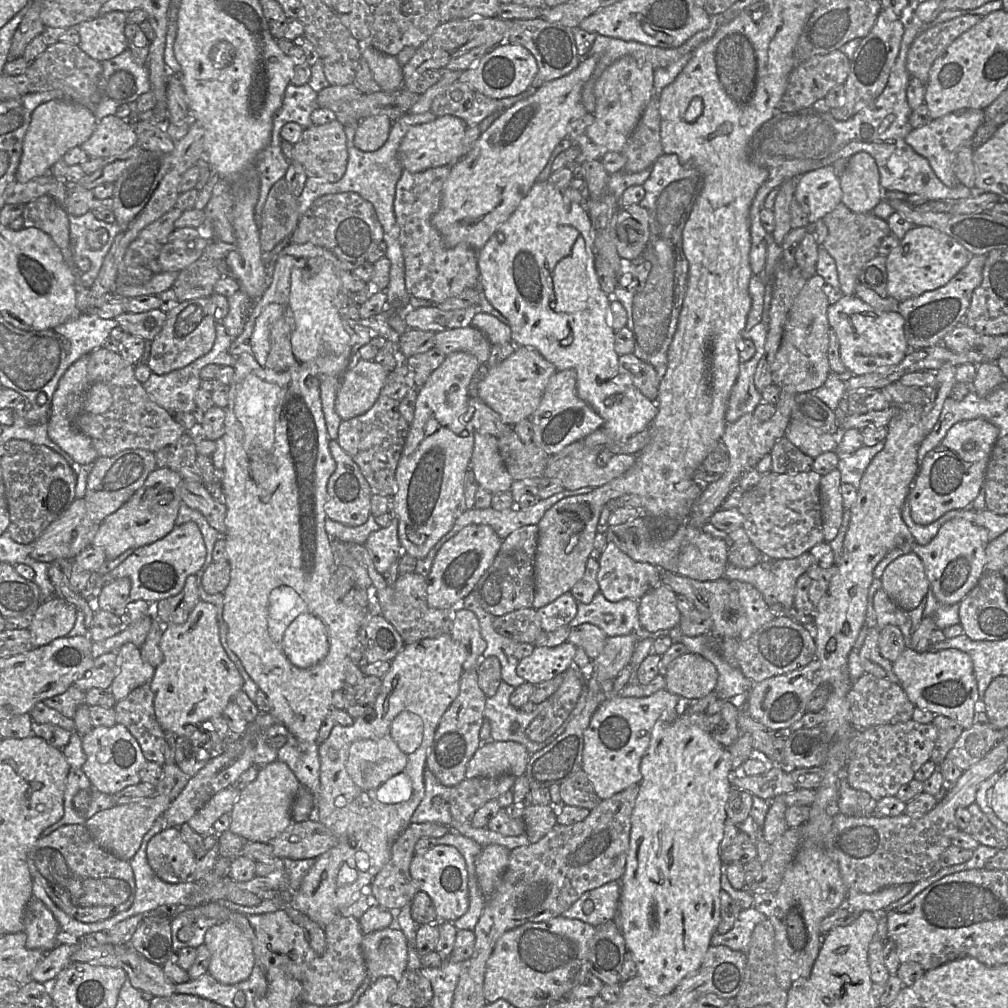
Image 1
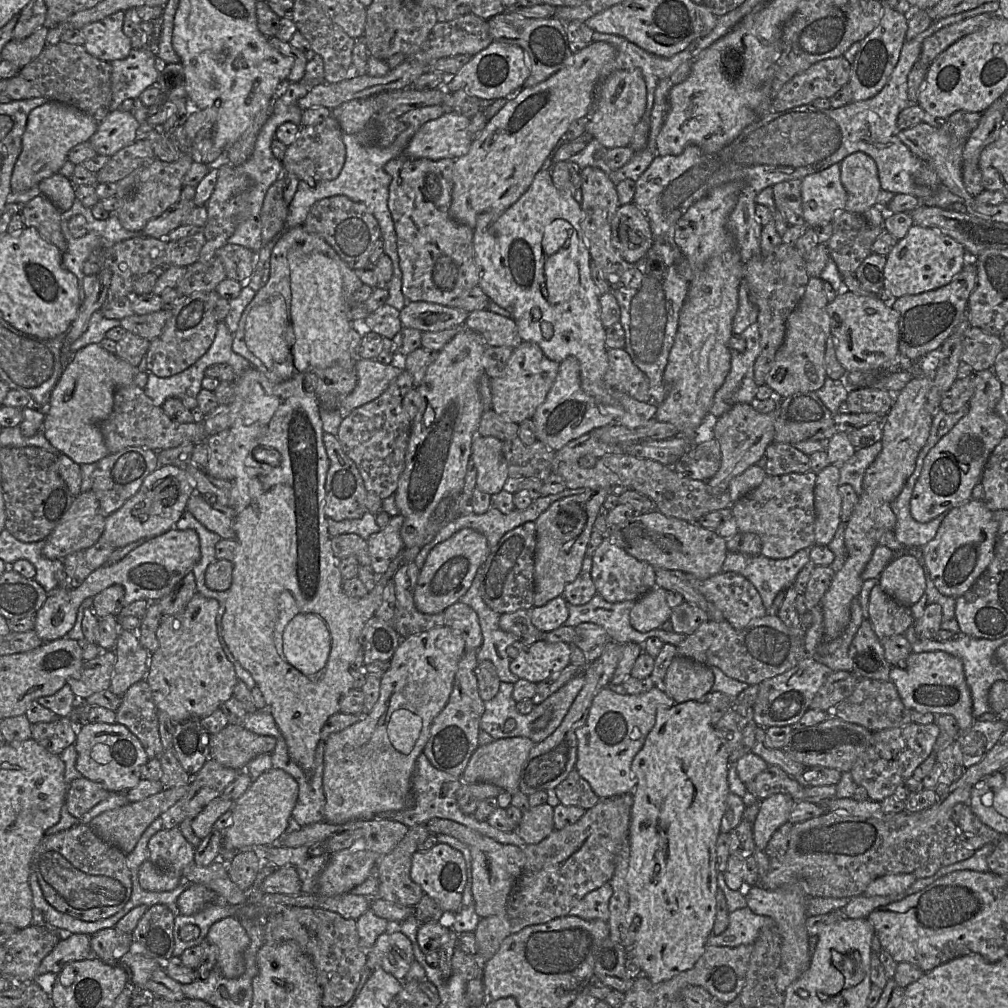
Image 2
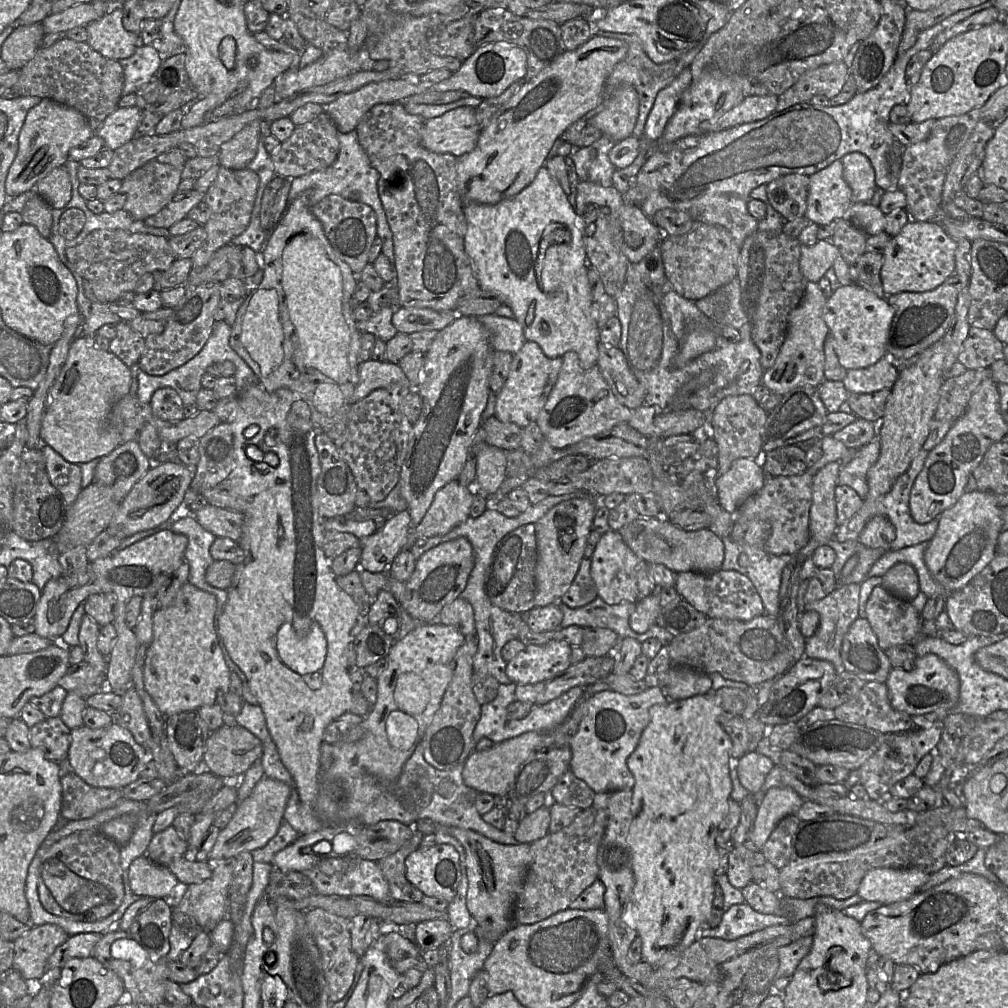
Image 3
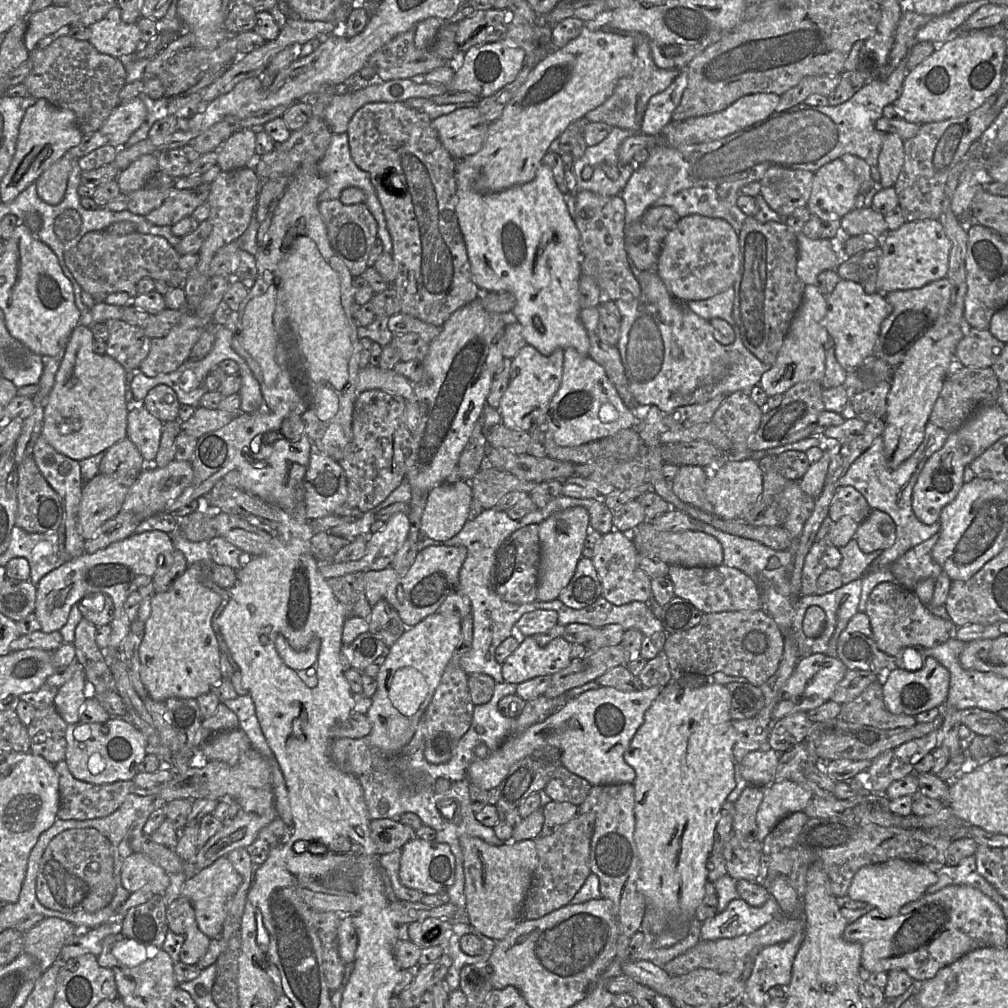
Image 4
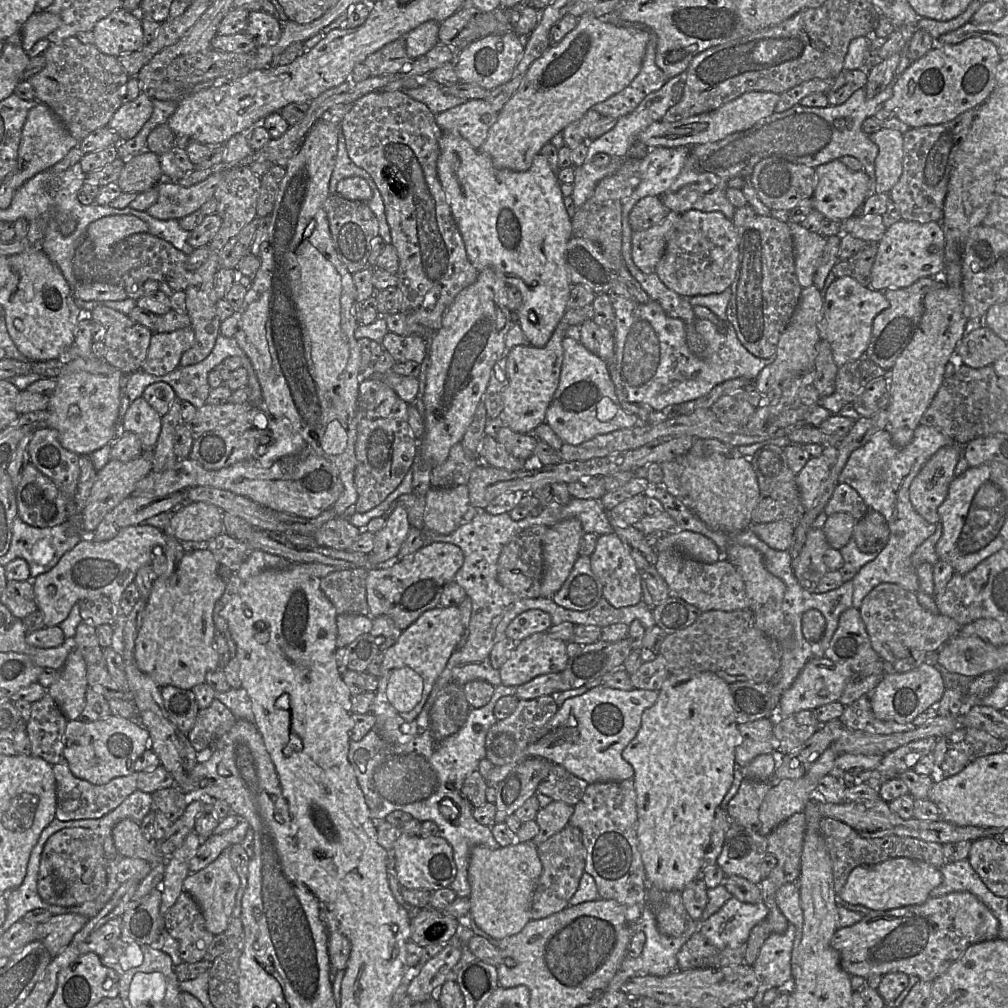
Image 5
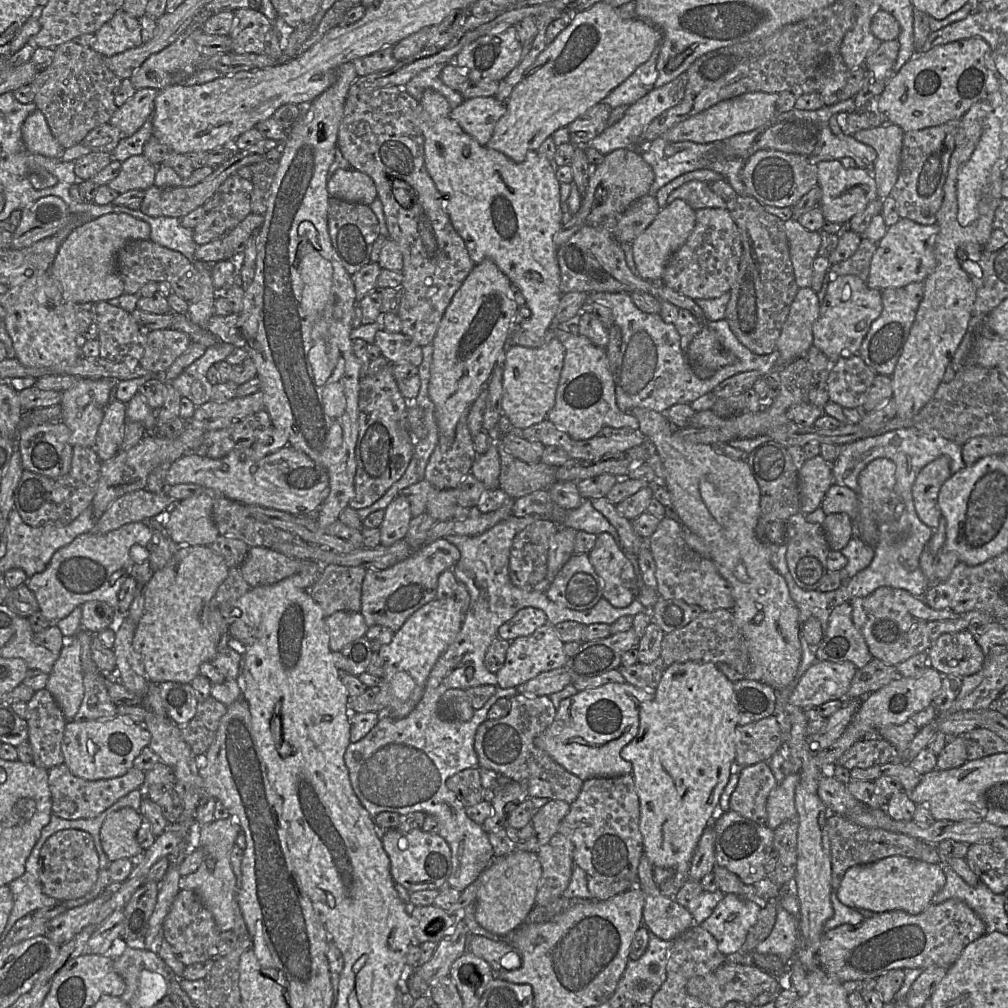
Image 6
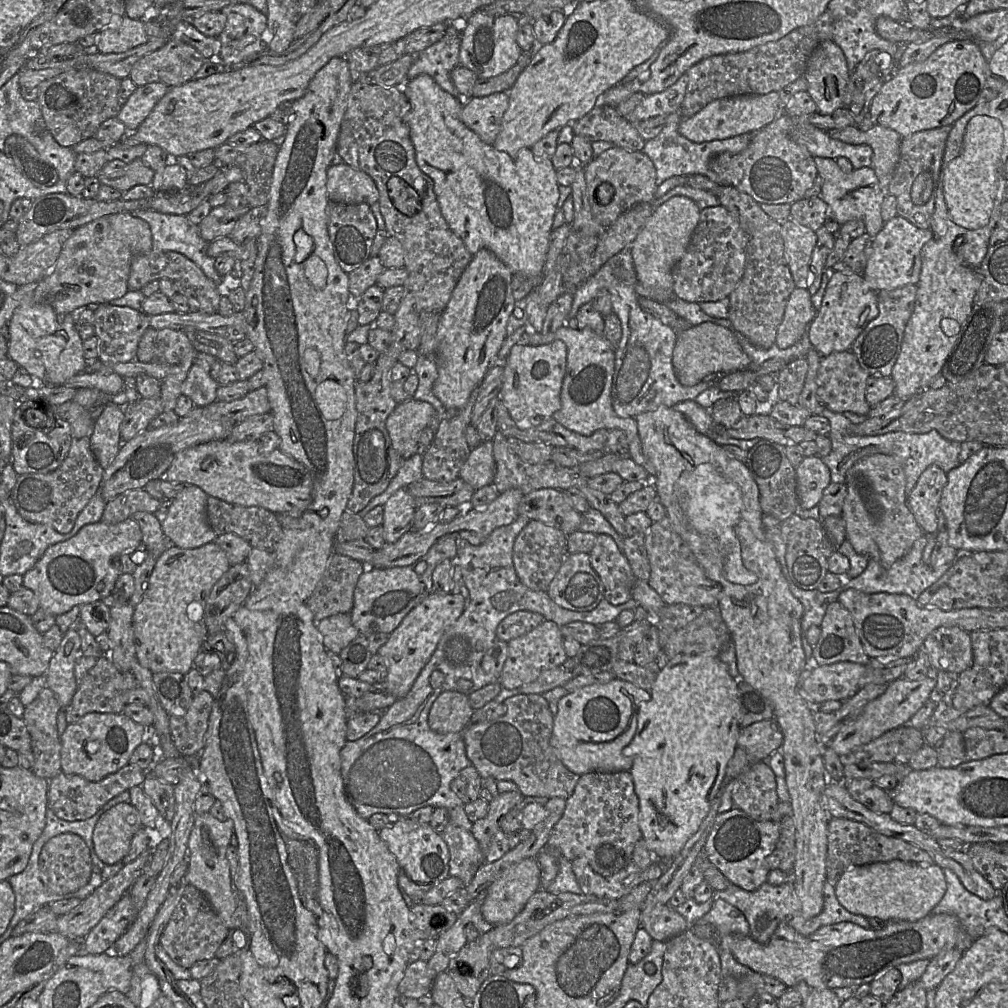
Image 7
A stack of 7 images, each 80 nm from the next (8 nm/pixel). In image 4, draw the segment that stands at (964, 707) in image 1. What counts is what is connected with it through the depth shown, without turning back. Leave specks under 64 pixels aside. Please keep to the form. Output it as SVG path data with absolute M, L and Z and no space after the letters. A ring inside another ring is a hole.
M927 657L919 670L893 669L890 667L878 680L883 685L883 699L886 708L893 714L916 716L920 712L943 705L948 697L950 673L935 658Z

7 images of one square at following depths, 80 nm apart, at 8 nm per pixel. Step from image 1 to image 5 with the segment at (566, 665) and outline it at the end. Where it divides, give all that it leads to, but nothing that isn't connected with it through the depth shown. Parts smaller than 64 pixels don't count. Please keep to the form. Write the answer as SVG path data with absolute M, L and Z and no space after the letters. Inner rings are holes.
M546 632L535 633L516 643L506 661L499 669L501 684L518 687L537 676L561 673L568 662L566 643L549 637Z

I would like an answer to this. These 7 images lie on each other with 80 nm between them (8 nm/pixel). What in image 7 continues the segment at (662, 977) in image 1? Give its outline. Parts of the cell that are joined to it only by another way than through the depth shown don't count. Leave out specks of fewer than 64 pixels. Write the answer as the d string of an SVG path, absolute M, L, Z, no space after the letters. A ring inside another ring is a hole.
M678 655L664 660L664 665L657 675L650 690L651 698L641 702L637 718L637 729L632 741L623 748L622 753L633 759L630 773L634 789L639 799L639 828L648 849L658 860L670 861L683 849L687 841L698 831L701 823L709 813L713 800L721 793L725 784L726 768L737 748L740 725L740 703L738 697L738 679L733 678L727 665L714 655Z

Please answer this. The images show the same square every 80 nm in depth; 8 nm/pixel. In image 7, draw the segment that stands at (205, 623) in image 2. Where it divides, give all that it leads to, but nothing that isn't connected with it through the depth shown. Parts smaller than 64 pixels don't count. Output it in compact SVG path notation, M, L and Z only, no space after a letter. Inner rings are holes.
M215 542L198 548L172 546L157 559L132 619L136 657L143 667L152 673L188 673L208 635L204 623L206 600L229 567L225 552Z

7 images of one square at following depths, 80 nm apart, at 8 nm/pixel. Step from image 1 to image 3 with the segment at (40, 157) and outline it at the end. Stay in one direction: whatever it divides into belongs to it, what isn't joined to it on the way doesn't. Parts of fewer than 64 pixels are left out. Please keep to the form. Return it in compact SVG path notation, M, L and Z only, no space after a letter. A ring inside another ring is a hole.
M42 99L32 107L25 118L18 137L18 152L5 181L8 198L33 190L36 183L54 168L63 166L69 151L89 139L93 134L86 117L74 108L50 99Z

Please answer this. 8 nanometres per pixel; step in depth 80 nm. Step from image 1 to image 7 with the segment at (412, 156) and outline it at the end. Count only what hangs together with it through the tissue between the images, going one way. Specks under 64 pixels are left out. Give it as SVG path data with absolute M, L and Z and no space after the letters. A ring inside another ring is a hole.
M507 92L472 97L463 102L460 119L484 143L492 145L501 130L502 117L508 106Z

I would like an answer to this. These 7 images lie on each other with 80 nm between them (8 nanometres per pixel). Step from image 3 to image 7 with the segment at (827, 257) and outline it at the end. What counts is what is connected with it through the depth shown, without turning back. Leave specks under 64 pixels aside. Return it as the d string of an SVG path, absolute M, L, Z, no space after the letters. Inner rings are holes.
M788 219L781 223L784 251L795 287L807 289L812 253L817 242L816 233Z

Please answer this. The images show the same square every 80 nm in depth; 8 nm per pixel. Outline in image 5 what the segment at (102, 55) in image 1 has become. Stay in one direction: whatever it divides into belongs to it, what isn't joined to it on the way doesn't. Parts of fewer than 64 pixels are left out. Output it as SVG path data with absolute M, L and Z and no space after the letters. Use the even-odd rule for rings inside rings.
M123 8L98 21L93 32L94 45L109 56L132 53L146 44L140 15Z

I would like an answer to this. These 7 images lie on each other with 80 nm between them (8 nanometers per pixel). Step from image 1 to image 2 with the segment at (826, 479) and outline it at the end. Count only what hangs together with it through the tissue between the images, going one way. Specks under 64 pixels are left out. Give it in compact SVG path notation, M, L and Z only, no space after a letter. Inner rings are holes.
M828 465L817 474L814 488L815 545L827 546L842 522L839 479L840 468L837 465Z

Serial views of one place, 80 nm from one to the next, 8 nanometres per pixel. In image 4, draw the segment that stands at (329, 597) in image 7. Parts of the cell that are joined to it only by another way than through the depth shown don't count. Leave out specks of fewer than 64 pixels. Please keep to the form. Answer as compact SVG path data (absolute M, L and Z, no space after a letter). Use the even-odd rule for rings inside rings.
M355 571L342 576L327 579L336 599L344 606L347 617L363 617L368 619L371 614L364 586L364 572Z

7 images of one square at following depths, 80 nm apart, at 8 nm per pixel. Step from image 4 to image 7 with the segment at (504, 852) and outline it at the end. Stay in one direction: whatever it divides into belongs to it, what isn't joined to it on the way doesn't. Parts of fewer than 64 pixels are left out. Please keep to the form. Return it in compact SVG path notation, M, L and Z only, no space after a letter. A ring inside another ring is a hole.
M526 858L502 871L481 893L483 918L494 927L511 922L540 889L540 878L536 858Z

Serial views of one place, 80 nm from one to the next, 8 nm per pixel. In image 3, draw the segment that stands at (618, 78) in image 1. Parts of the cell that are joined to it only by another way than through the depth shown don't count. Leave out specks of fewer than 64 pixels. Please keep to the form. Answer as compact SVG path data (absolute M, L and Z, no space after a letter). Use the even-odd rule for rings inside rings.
M631 85L619 86L602 104L605 108L588 123L615 143L631 136L639 113L639 96L635 88Z

